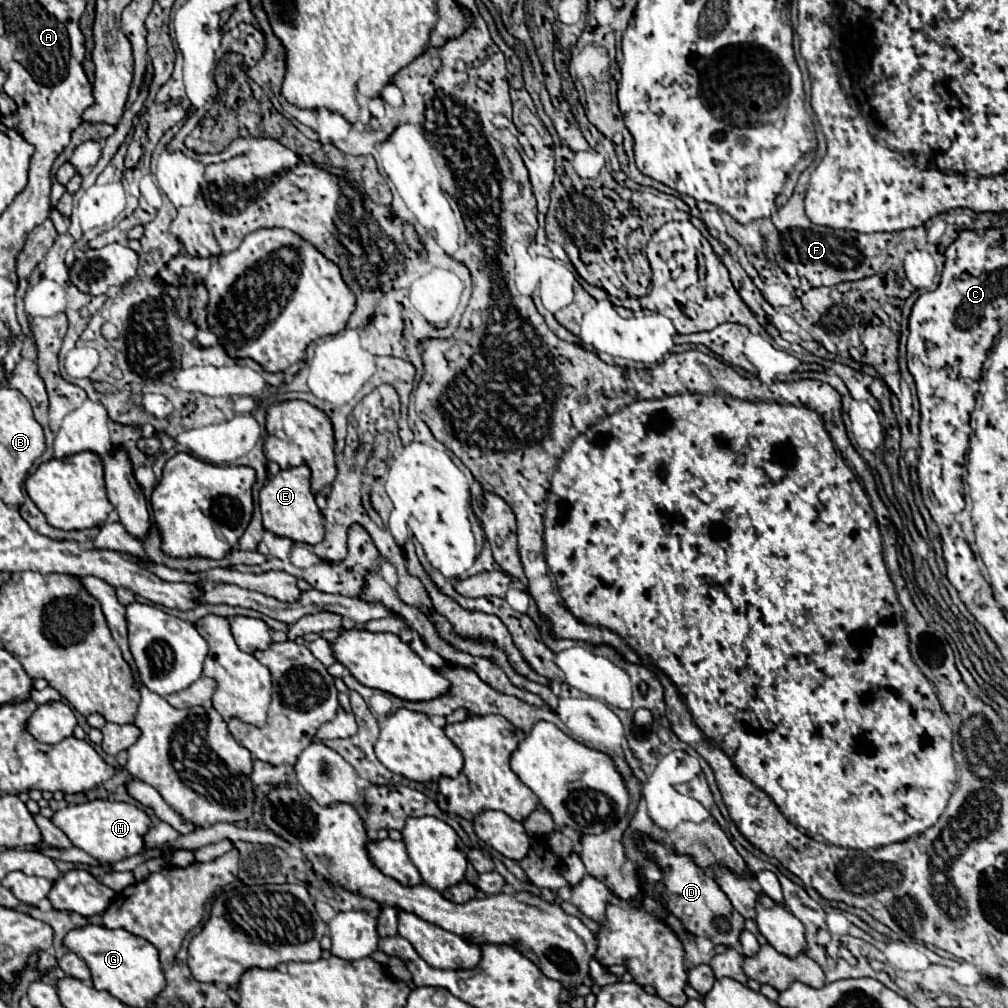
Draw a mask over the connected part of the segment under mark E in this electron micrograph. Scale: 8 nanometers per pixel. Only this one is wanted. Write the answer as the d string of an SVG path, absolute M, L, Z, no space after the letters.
M293 467L279 471L275 477L271 477L265 487L259 493L261 503L261 515L263 515L263 527L271 531L273 535L287 537L291 541L301 541L315 545L323 541L323 515L315 505L315 497L309 489L309 467Z

